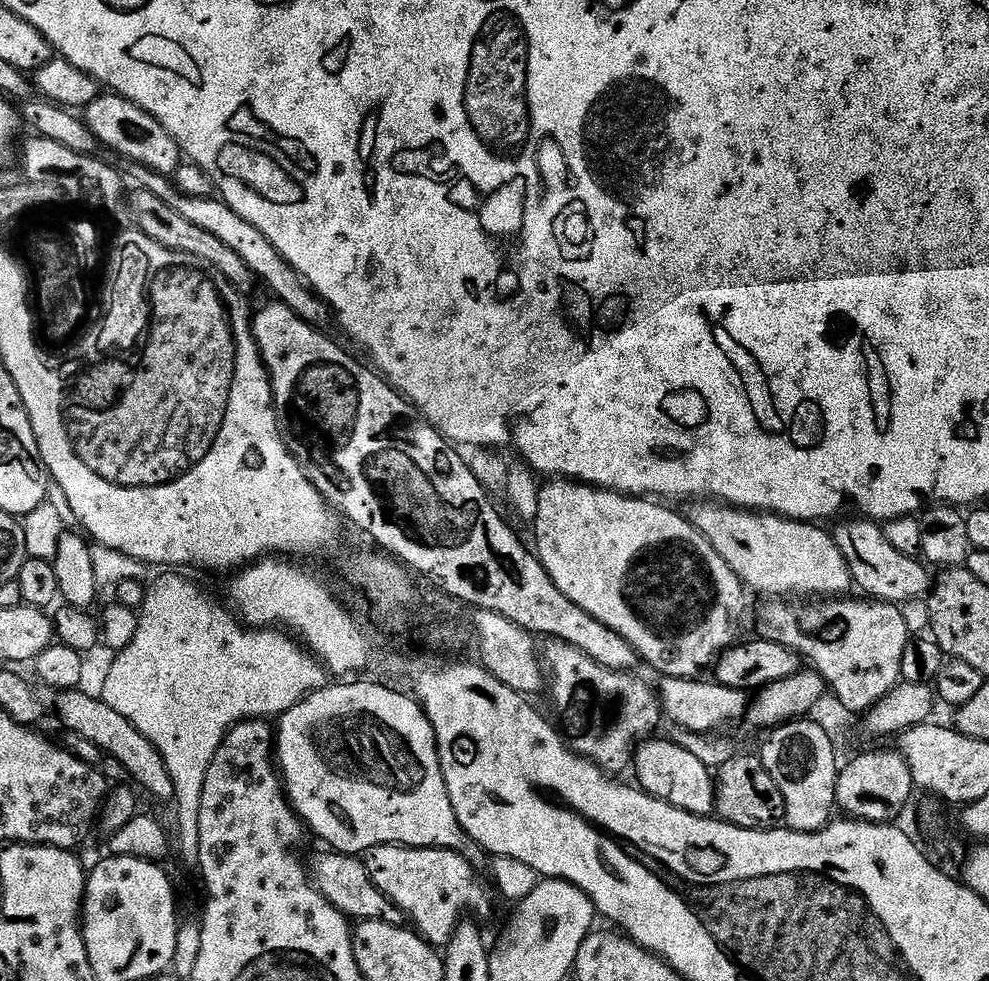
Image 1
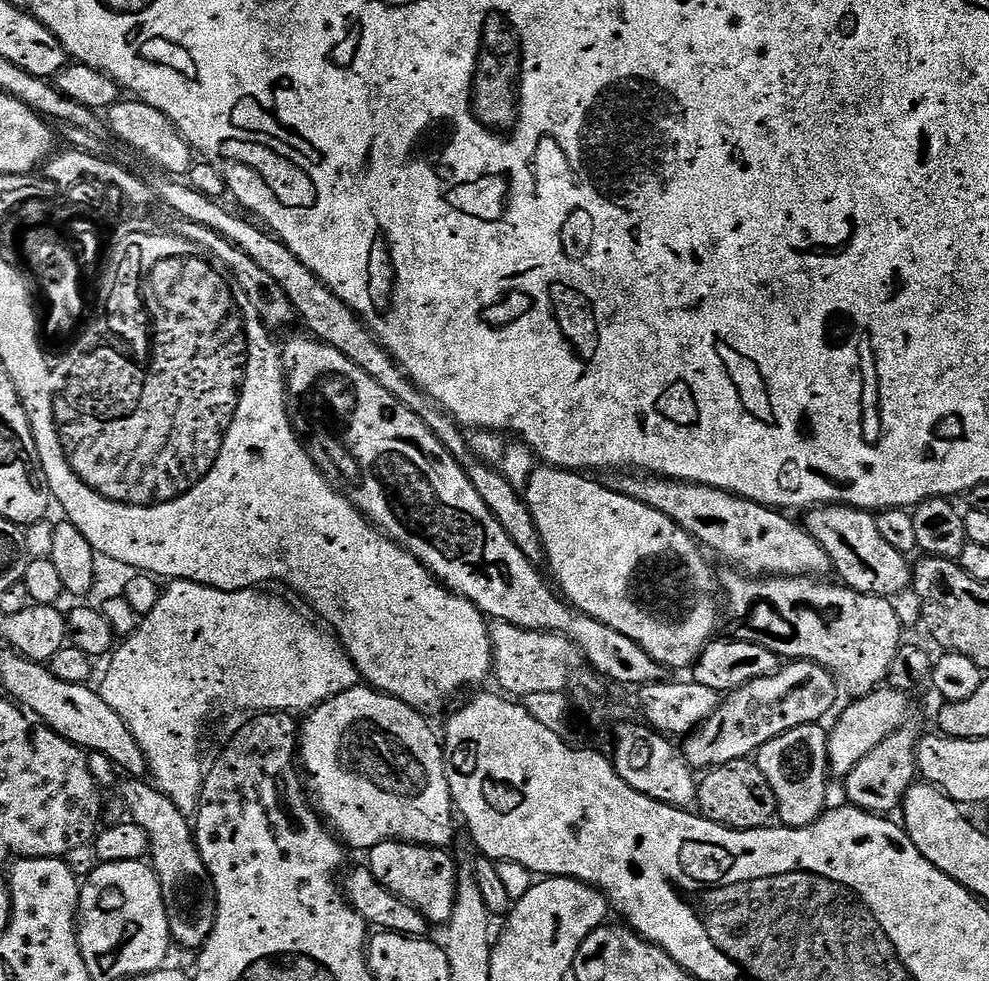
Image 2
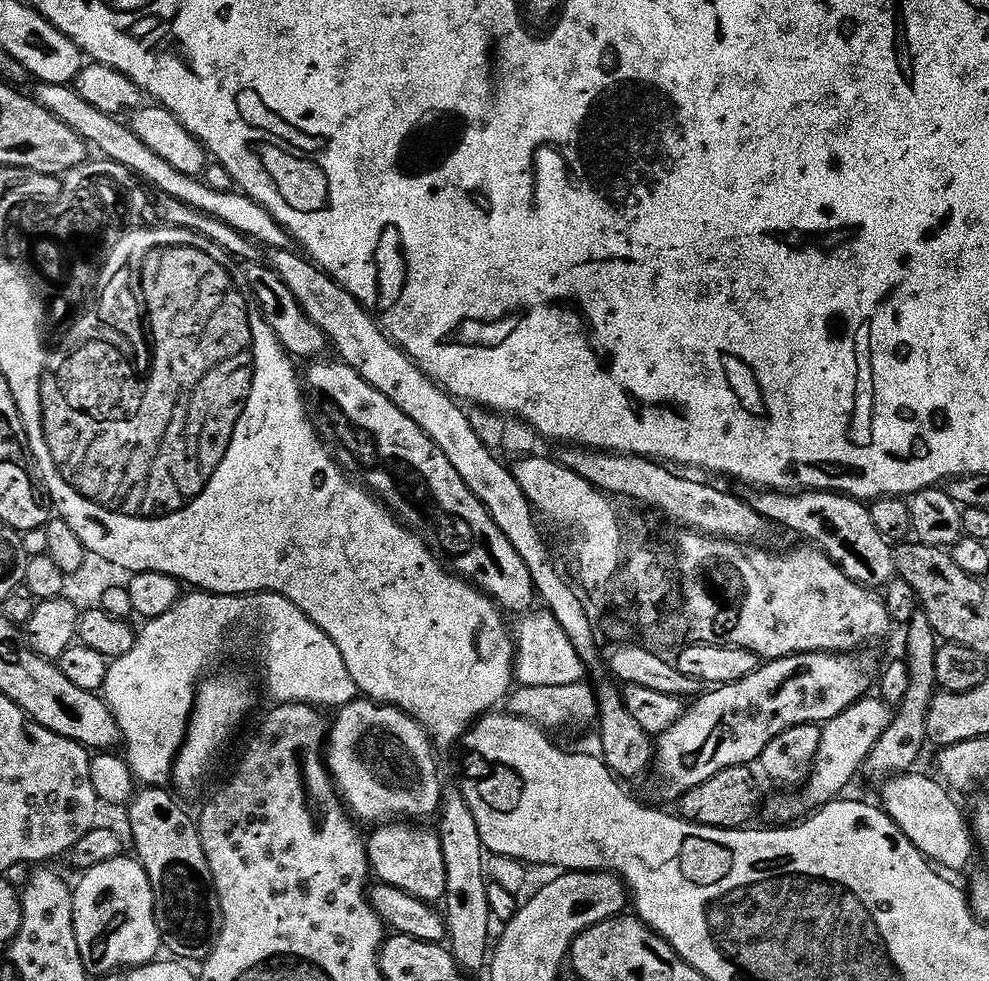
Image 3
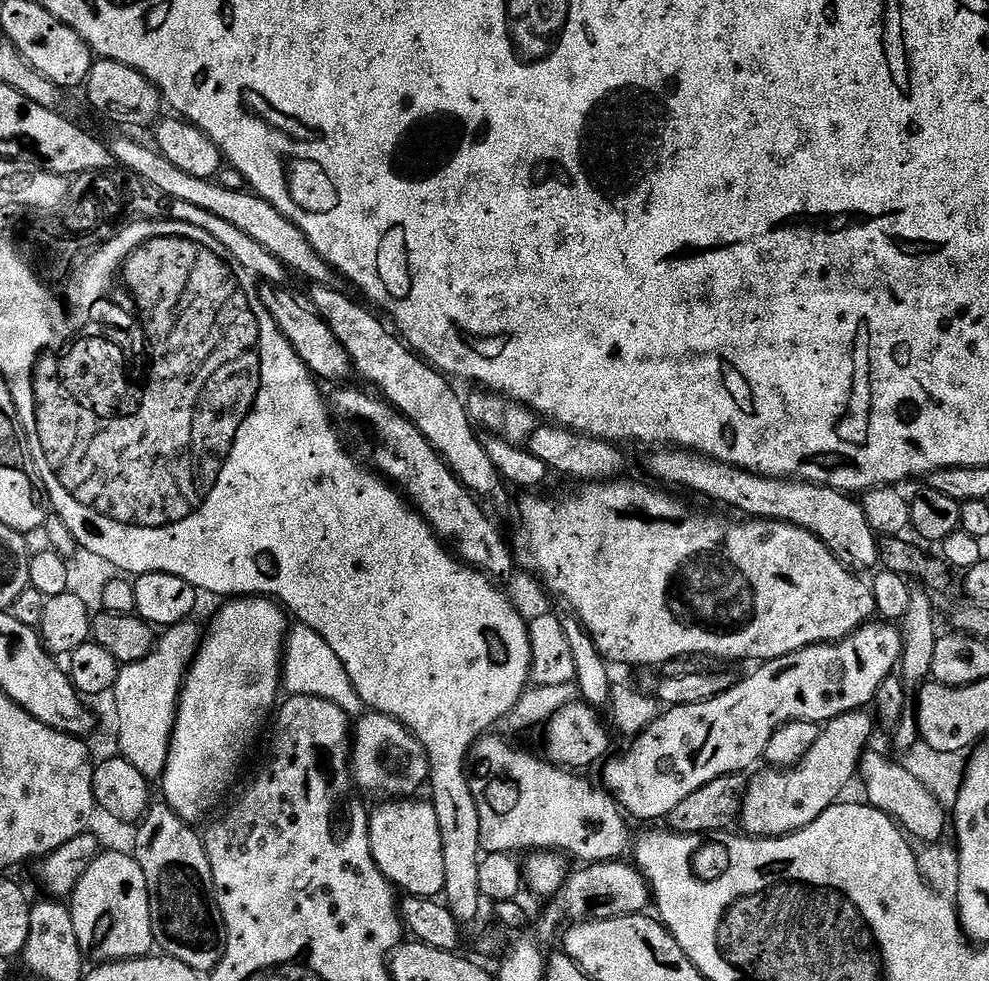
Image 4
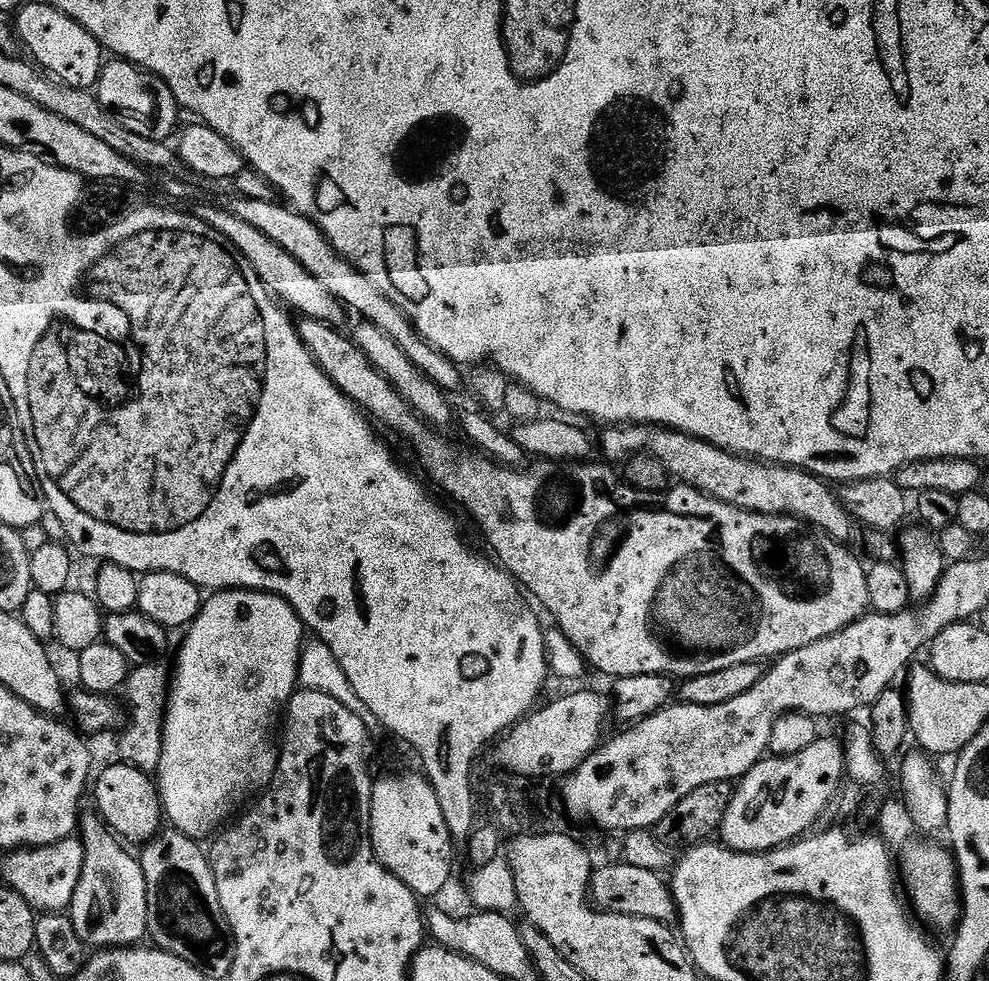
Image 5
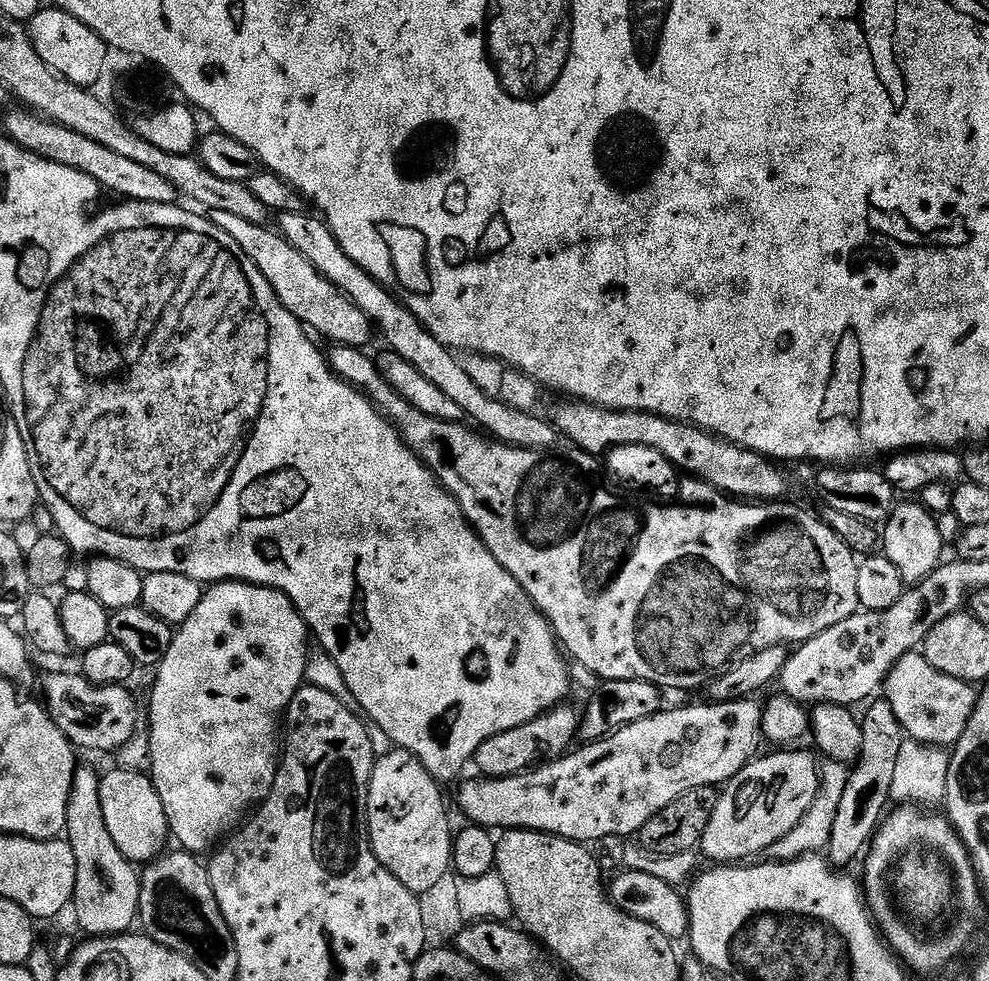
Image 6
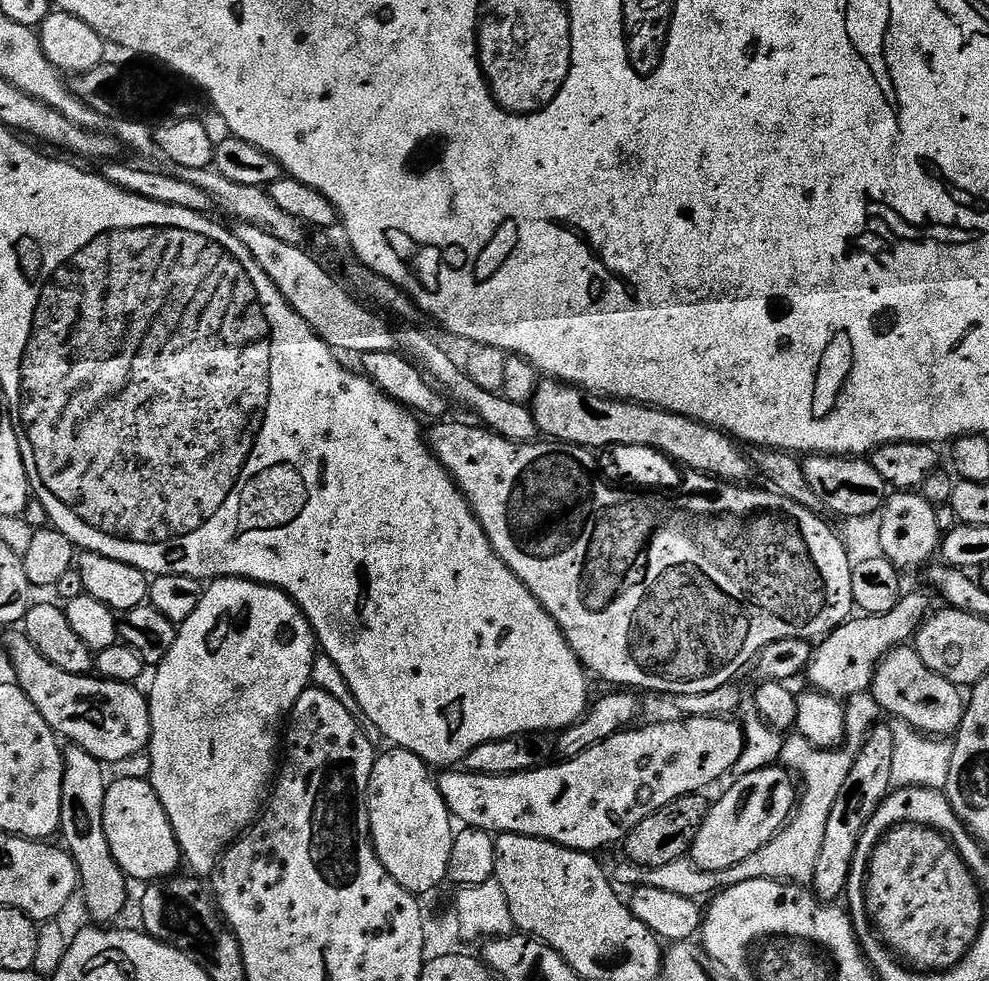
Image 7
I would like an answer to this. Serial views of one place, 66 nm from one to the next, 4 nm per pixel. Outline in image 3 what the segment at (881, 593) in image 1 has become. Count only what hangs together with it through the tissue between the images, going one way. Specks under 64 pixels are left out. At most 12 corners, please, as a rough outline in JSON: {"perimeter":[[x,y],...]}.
{"perimeter":[[752,490],[769,525],[805,536],[849,580],[883,589],[893,545],[839,492]]}

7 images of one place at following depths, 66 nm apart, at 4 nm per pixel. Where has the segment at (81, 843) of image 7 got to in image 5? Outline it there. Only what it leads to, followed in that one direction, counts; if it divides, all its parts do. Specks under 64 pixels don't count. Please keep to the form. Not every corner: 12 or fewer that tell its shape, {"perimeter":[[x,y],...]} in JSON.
{"perimeter":[[95,811],[81,815],[70,909],[92,950],[148,931],[139,859]]}

